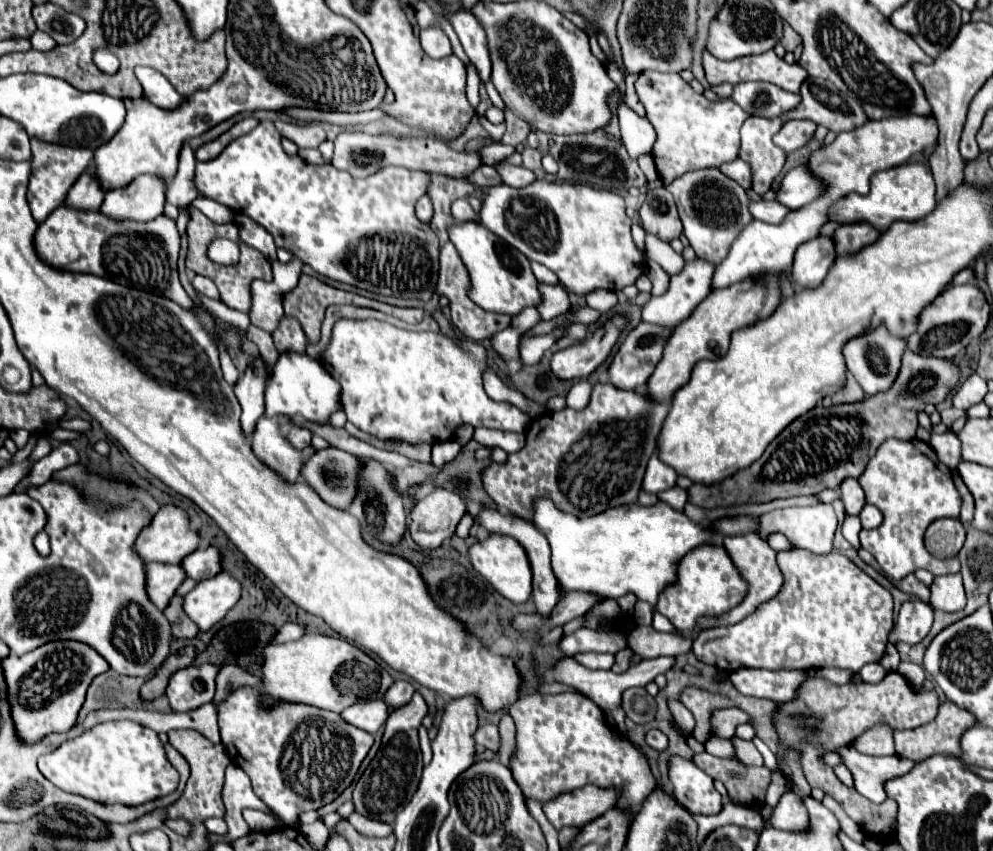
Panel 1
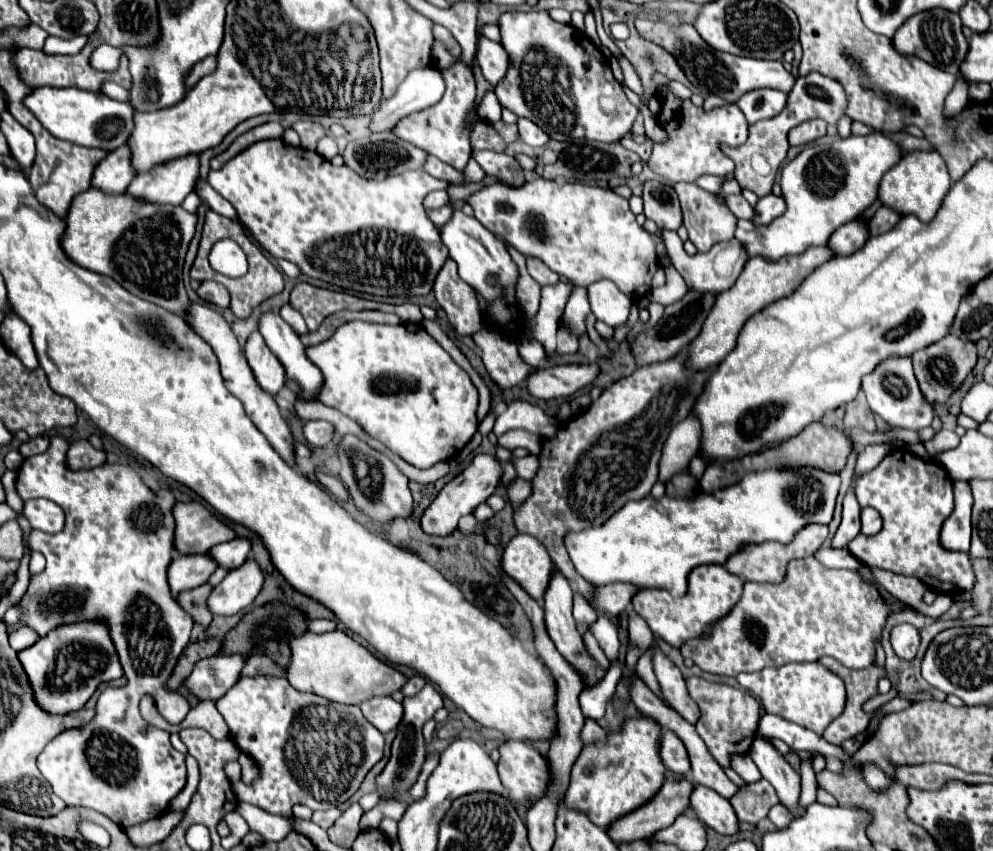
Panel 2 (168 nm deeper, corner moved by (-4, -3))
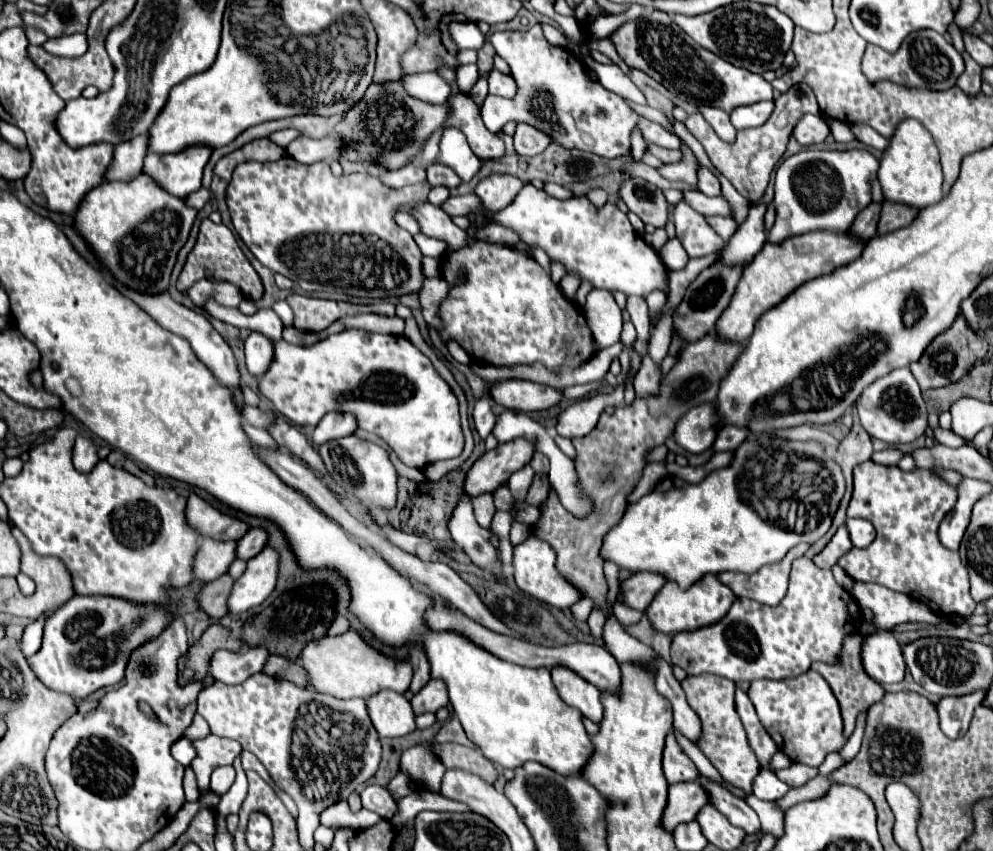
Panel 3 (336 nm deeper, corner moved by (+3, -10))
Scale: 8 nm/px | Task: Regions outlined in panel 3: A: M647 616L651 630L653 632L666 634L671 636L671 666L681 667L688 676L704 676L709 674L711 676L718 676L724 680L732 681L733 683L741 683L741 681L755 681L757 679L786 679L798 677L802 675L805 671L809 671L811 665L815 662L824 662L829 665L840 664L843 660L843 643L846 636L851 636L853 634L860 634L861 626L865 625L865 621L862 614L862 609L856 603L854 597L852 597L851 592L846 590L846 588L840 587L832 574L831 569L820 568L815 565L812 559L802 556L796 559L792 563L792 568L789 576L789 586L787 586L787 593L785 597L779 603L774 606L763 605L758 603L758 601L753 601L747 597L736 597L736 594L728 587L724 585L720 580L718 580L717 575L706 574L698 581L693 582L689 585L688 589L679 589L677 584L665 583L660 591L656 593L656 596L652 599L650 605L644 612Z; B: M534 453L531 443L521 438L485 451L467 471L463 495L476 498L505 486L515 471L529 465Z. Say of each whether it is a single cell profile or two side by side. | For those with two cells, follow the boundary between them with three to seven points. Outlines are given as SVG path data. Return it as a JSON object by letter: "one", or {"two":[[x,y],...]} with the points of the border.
{"A":{"two":[[737,597],[721,619],[694,630],[677,632],[672,637]]},"B":"one"}

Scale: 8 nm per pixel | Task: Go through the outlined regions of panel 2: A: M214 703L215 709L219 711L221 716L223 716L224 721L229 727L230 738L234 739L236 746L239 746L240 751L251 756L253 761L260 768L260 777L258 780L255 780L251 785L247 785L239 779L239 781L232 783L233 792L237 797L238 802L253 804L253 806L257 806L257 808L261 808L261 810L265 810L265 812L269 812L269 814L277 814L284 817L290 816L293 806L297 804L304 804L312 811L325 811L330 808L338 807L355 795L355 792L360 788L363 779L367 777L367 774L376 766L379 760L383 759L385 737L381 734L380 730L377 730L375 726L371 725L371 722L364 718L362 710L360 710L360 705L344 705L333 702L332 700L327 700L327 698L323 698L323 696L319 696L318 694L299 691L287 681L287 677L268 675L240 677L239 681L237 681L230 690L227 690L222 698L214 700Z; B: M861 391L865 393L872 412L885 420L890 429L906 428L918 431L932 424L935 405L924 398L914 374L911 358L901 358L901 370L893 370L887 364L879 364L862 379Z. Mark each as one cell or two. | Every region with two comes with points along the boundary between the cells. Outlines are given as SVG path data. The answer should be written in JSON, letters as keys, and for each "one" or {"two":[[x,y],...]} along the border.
{"A":"one","B":"one"}

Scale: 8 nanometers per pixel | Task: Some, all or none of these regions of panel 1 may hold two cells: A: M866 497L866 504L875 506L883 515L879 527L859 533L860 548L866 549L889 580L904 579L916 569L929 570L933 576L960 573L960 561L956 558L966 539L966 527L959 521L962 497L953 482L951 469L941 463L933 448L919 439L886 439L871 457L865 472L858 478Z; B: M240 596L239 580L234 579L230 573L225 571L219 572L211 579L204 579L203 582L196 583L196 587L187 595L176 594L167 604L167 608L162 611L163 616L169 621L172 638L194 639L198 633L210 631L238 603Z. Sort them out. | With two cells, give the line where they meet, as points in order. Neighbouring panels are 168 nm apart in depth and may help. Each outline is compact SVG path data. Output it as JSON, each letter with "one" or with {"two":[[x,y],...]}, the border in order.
{"A":{"two":[[957,518],[937,518],[923,534],[923,545],[932,554],[940,558],[955,558]]},"B":{"two":[[183,596],[181,603],[182,611],[199,632]]}}

